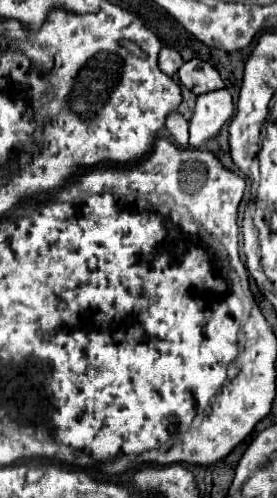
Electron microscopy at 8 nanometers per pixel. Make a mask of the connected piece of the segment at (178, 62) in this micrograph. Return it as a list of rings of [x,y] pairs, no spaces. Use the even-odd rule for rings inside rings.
[[[163,48],[159,54],[159,68],[167,74],[167,76],[175,76],[177,70],[183,66],[183,58],[177,50],[173,48]]]

